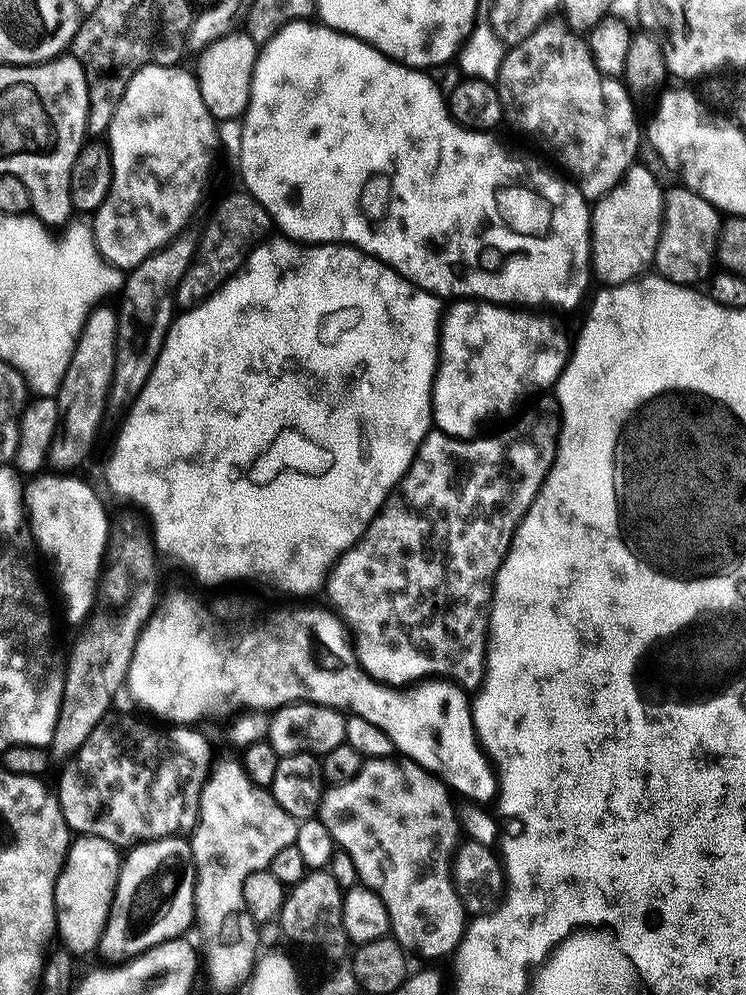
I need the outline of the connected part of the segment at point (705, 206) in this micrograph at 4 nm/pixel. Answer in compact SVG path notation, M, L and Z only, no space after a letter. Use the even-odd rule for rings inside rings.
M683 186L669 187L664 193L664 224L656 247L655 271L675 284L696 286L699 280L707 281L714 272L721 227L721 213L706 198Z

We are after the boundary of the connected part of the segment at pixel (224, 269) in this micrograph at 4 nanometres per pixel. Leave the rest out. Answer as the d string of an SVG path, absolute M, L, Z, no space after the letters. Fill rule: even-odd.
M243 190L232 192L212 212L204 233L198 236L196 255L176 288L175 303L181 309L197 308L206 298L213 296L226 281L239 272L244 259L260 244L269 239L274 225L268 211L253 196Z

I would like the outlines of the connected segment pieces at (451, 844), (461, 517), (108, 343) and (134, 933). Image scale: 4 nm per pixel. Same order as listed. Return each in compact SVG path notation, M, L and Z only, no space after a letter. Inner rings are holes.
M385 758L382 760L365 759L362 770L358 770L358 774L354 778L350 778L350 782L331 785L325 791L320 803L318 818L324 823L326 830L330 830L337 849L347 852L350 854L350 858L354 860L359 883L363 887L374 890L378 894L378 898L382 898L382 902L386 902L386 914L390 918L391 935L409 953L417 952L420 956L444 956L447 952L448 955L455 953L456 945L460 943L464 936L466 927L466 905L461 900L460 893L456 891L456 885L452 882L452 858L462 836L458 808L455 803L452 805L452 799L454 799L454 796L448 785L433 772L427 772L421 764L416 764L407 758Z
M544 394L539 397L536 408L532 408L524 416L520 429L512 436L512 441L505 448L496 448L492 440L484 441L484 438L462 440L456 436L447 436L439 430L429 431L428 436L418 446L414 462L408 468L408 472L400 479L397 498L385 500L376 517L370 522L370 526L362 534L362 538L349 552L340 558L328 574L326 581L326 593L332 599L332 605L340 618L344 621L349 633L354 637L354 647L357 656L360 657L360 666L369 672L375 680L381 684L393 686L408 686L413 682L423 681L425 678L447 678L468 690L476 690L484 683L484 662L488 650L488 617L492 603L492 589L496 582L496 575L506 558L506 554L512 548L512 539L516 533L516 527L522 522L522 518L530 510L546 474L556 457L556 447L560 441L560 403L555 395Z
M98 306L93 309L64 380L58 393L62 405L60 427L56 439L52 441L52 449L48 452L48 464L56 470L76 470L76 467L87 458L96 444L96 435L100 432L100 423L104 420L104 408L109 407L108 394L112 391L112 379L116 369L116 318L108 306Z
M165 838L162 840L148 840L141 842L127 849L126 855L123 857L120 866L120 877L118 878L118 886L116 887L116 897L112 903L112 909L108 915L108 925L104 928L104 933L100 939L99 955L104 955L108 960L122 960L118 962L129 962L135 960L137 956L143 952L149 952L154 946L158 946L167 940L174 940L185 935L184 932L188 927L193 927L194 917L196 914L196 903L194 902L194 890L196 889L196 867L192 861L192 845L184 838Z

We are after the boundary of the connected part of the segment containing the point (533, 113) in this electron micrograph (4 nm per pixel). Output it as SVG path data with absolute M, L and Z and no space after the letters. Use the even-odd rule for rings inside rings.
M546 19L530 38L505 51L494 83L502 102L504 120L528 136L541 136L545 150L569 172L567 175L578 185L585 200L595 202L628 173L637 159L640 140L642 144L642 124L636 121L634 100L627 87L617 77L604 76L598 70L587 39L572 31L563 19L554 19Z

